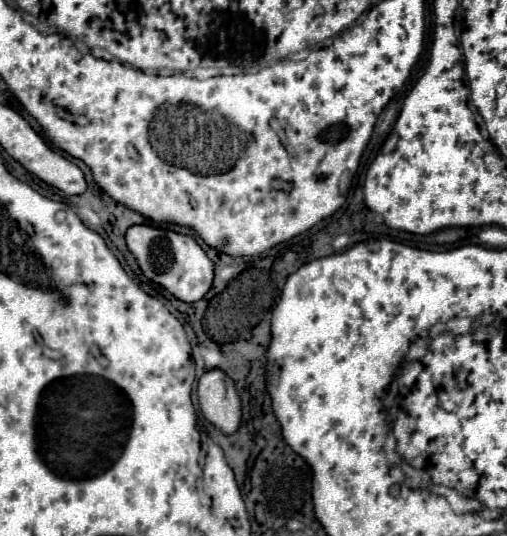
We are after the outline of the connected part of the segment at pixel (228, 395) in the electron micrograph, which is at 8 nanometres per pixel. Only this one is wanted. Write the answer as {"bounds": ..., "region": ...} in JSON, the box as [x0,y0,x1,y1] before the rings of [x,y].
{"bounds":[197,369,241,435],"region":[[[211,369],[197,383],[197,397],[203,417],[225,435],[235,433],[241,417],[241,401],[231,377],[221,369]]]}

